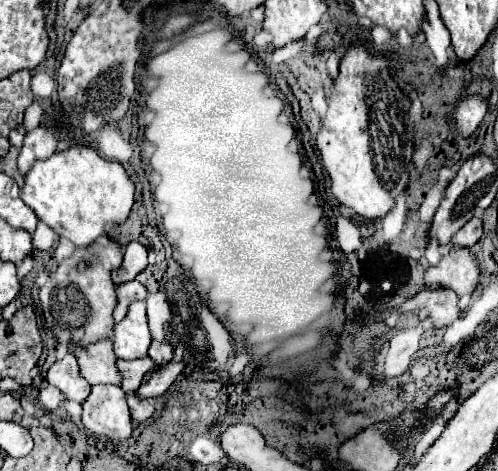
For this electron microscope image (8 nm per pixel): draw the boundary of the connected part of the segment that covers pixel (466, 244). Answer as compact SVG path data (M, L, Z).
M472 218L468 224L464 224L450 240L454 248L472 248L482 238L482 222L480 218Z

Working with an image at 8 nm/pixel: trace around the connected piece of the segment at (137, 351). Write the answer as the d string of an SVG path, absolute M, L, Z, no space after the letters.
M132 302L128 306L126 318L114 326L114 354L124 360L134 360L148 354L148 344L152 342L146 318L146 304Z

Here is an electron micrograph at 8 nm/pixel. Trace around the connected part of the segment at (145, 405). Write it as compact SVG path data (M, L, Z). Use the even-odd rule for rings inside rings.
M136 393L127 395L127 405L130 410L131 418L132 413L136 413L136 422L132 418L134 424L140 424L153 417L154 405L148 400L140 400ZM133 405L136 407L136 412L133 412Z

